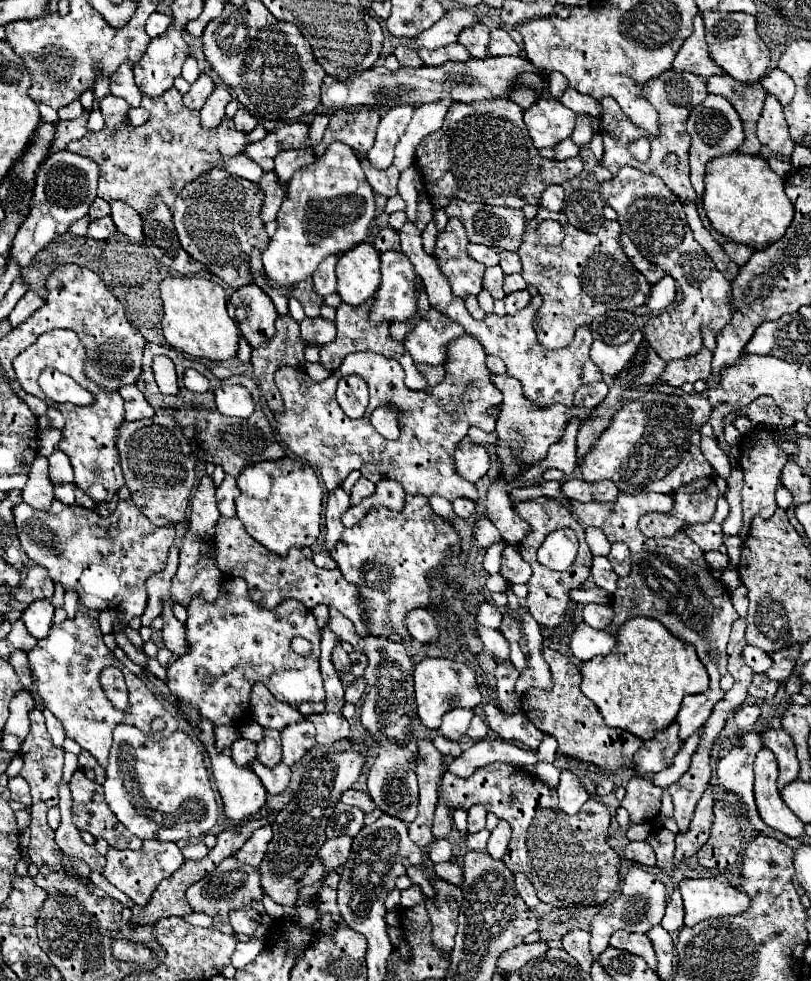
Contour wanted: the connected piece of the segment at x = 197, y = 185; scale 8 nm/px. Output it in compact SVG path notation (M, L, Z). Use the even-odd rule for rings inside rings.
M211 169L197 181L185 185L173 205L173 225L181 247L193 259L205 263L215 277L235 289L253 283L249 271L251 249L258 248L263 252L270 240L259 217L263 197L265 193L259 185Z

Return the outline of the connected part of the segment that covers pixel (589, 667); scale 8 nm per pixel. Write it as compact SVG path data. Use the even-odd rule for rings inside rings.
M649 617L625 621L617 631L617 647L607 657L585 661L581 679L581 691L597 705L605 723L625 729L639 739L651 739L655 731L667 727L685 695L695 695L709 687L707 671L695 647L685 645Z

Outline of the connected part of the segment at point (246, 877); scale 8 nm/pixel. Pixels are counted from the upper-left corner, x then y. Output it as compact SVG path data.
M233 857L223 859L223 863L213 873L209 873L207 877L203 877L201 881L193 883L187 889L187 899L189 899L189 905L193 907L193 911L213 917L213 927L219 929L221 933L227 933L227 935L233 931L231 923L229 923L229 911L237 909L241 905L251 905L253 909L257 909L259 915L263 917L263 927L269 929L273 919L265 913L261 897L263 897L263 887L261 887L259 871L255 867L249 867L247 863L239 863Z

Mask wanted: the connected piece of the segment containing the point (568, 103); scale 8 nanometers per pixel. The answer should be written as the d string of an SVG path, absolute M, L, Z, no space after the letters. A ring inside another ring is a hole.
M571 87L561 97L561 103L565 107L569 107L571 111L575 111L575 113L585 113L585 115L591 115L591 117L599 117L603 113L601 103L597 99L593 99L589 95L581 95Z

